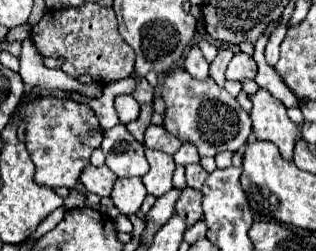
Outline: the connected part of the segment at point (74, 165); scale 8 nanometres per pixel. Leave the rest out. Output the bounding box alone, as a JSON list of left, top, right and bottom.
[24,96,102,188]

